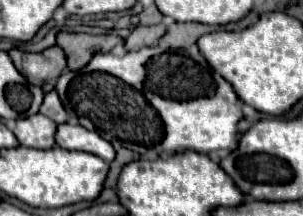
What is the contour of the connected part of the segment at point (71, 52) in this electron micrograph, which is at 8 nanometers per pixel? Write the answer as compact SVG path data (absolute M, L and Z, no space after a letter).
M57 33L57 45L65 51L67 65L73 71L85 67L91 55L111 51L111 35L87 35L87 33Z

